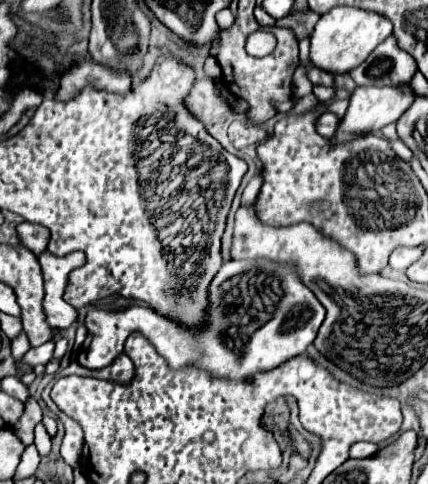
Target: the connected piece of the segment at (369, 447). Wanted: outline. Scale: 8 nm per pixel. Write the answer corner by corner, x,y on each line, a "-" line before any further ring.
357,442
351,446
351,458
369,458
379,450
377,444
367,444
367,442

